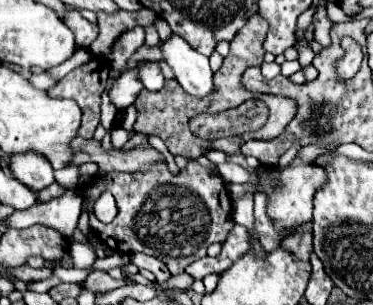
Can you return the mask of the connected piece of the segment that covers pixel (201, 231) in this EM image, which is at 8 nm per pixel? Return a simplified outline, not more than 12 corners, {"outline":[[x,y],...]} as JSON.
{"outline":[[216,167],[110,173],[118,215],[100,241],[172,275],[224,243],[232,199]]}

